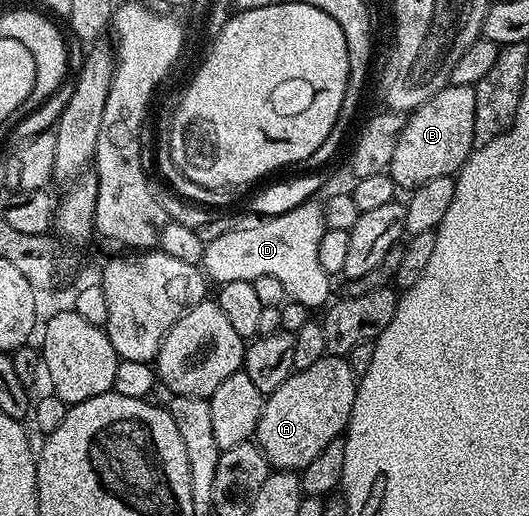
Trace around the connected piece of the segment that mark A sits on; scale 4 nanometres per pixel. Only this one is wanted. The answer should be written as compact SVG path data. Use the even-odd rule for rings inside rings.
M327 355L319 359L319 363L311 363L311 367L299 369L291 376L279 383L273 393L265 398L267 411L261 412L261 418L257 424L255 444L261 448L265 458L269 460L274 470L287 469L300 471L327 447L327 443L338 440L349 426L351 419L351 407L355 407L355 395L357 394L358 374L353 374L353 369L348 365L346 358L341 355Z

